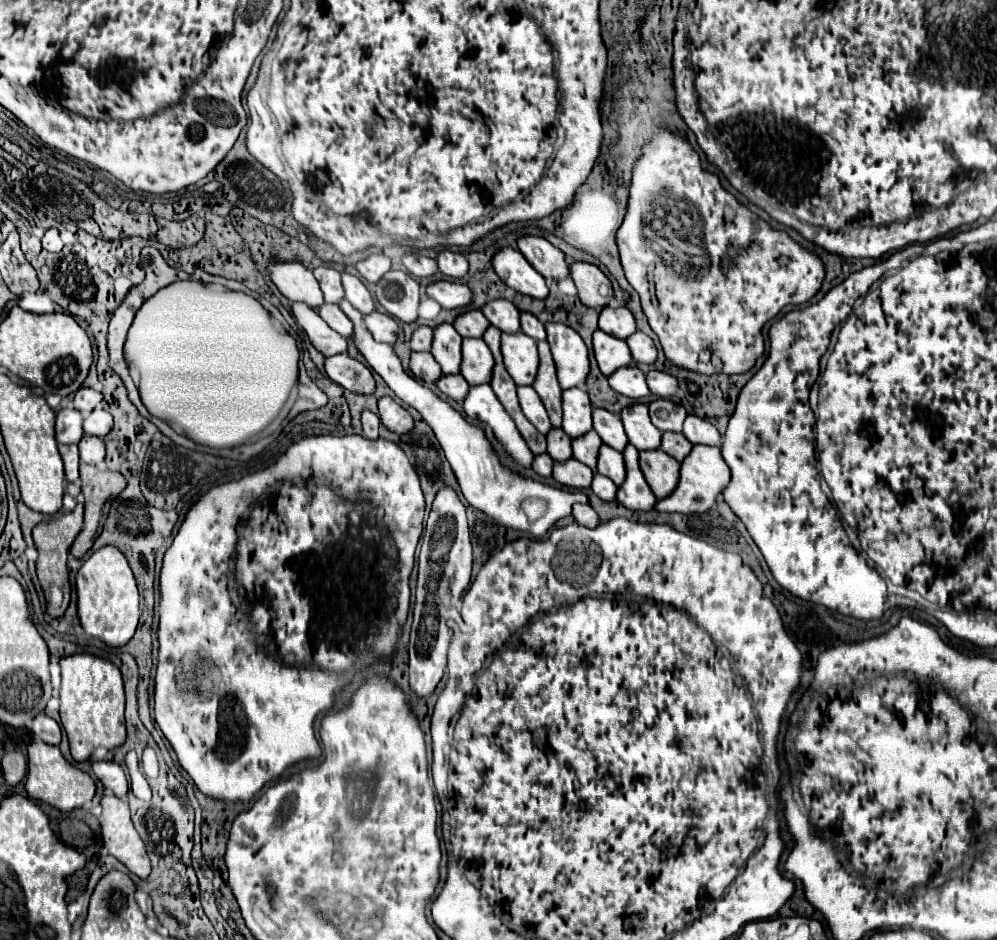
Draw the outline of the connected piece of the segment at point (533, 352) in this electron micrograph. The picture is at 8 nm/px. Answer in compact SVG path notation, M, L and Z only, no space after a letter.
M502 334L502 356L504 366L518 386L532 386L538 372L538 350L536 340L530 336Z

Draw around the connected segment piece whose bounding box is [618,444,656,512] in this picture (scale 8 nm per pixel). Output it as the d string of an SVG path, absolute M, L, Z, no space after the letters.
M628 444L624 450L626 460L626 480L618 488L618 502L624 504L628 510L642 510L648 512L656 504L656 496L652 494L640 466L638 466L638 450Z

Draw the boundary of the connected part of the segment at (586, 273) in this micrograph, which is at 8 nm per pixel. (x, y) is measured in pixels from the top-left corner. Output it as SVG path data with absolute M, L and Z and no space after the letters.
M574 262L570 266L570 276L578 288L578 298L588 308L602 310L614 298L614 290L606 274L588 262Z

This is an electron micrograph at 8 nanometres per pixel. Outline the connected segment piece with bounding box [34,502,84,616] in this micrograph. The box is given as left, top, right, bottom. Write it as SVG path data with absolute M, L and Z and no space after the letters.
M78 502L78 506L72 510L72 512L62 512L58 516L52 516L48 522L42 522L34 528L34 542L36 542L36 548L38 548L38 562L36 562L36 570L38 570L38 580L44 588L44 592L50 588L50 584L58 584L64 592L64 600L62 600L62 592L58 586L52 586L50 588L50 600L48 600L48 612L50 612L50 606L56 608L58 612L58 606L60 606L60 616L66 612L68 608L68 602L70 602L70 580L68 580L68 566L66 566L66 558L68 558L68 550L74 542L74 538L80 534L82 530L82 520L84 520L84 506L82 502Z

